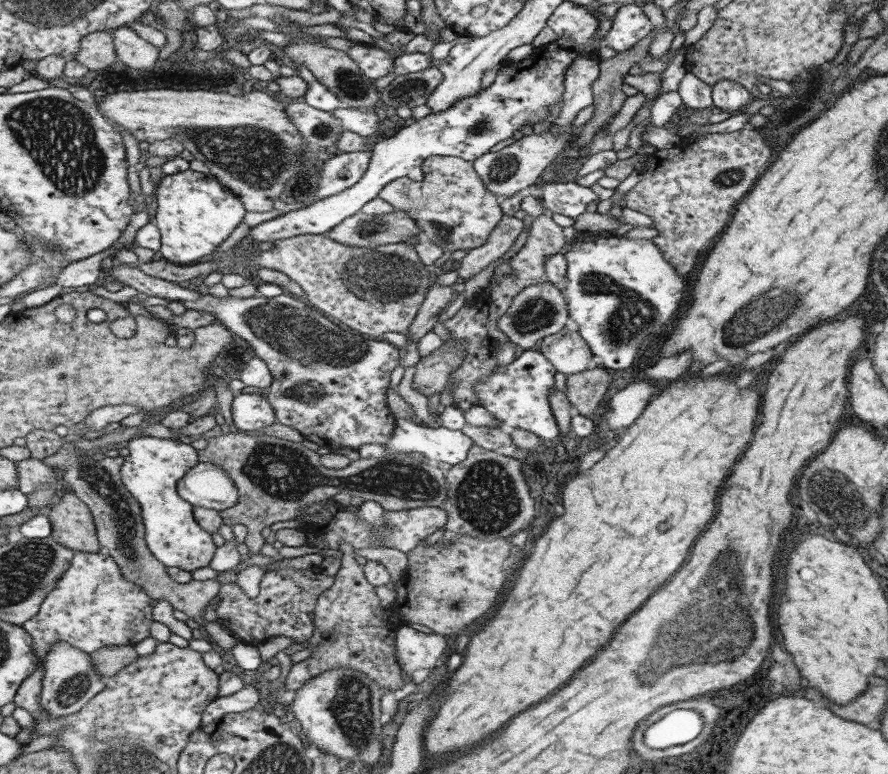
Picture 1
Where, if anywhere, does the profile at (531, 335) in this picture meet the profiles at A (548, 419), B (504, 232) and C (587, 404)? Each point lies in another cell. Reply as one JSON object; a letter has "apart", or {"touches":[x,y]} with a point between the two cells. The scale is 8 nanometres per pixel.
{"A":{"touches":[526,348]},"B":"apart","C":"apart"}

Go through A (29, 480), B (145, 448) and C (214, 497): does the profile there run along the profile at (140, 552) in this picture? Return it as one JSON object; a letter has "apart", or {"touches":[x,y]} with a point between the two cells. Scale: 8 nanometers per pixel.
{"A":{"touches":[47,463]},"B":{"touches":[142,515]},"C":"apart"}

